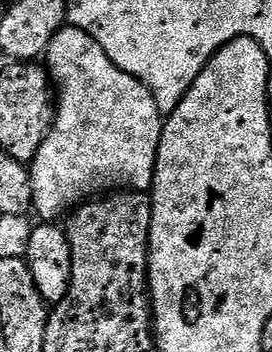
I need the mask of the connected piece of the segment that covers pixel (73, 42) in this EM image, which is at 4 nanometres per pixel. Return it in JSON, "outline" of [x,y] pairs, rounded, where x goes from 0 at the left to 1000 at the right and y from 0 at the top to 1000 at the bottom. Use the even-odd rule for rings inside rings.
{"outline":[[[254,68],[206,91],[162,156],[162,185],[206,259],[206,310],[199,364],[176,375],[162,409],[147,409],[147,432],[132,432],[125,457],[107,463],[125,537],[121,605],[143,608],[158,634],[199,636],[379,545],[548,543],[566,523],[603,344],[559,261],[482,210],[426,193],[426,182],[397,170],[397,148],[382,148],[324,91]]]}

